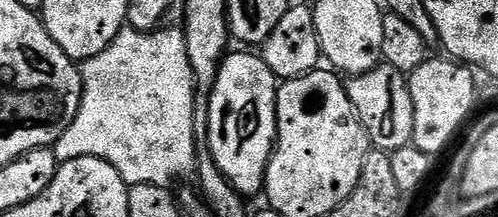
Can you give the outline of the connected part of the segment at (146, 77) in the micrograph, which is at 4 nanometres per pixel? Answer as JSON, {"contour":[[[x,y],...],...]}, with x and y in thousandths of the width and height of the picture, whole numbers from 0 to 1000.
{"contour":[[[251,124],[205,240],[167,286],[165,350],[169,433],[161,461],[157,530],[108,673],[114,747],[195,724],[221,751],[221,770],[229,770],[229,788],[237,788],[237,806],[245,806],[245,825],[261,862],[307,853],[337,871],[359,816],[384,820],[392,802],[394,369],[382,309],[367,129],[347,124],[321,134],[315,152],[287,152]]]}

